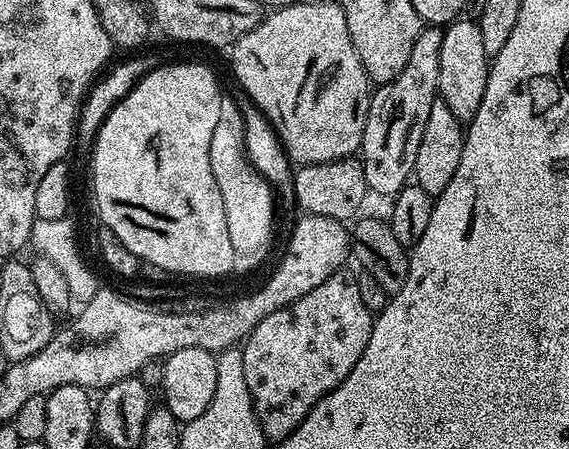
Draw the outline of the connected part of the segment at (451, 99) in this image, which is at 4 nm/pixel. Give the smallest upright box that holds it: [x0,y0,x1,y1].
[438,17,491,121]

